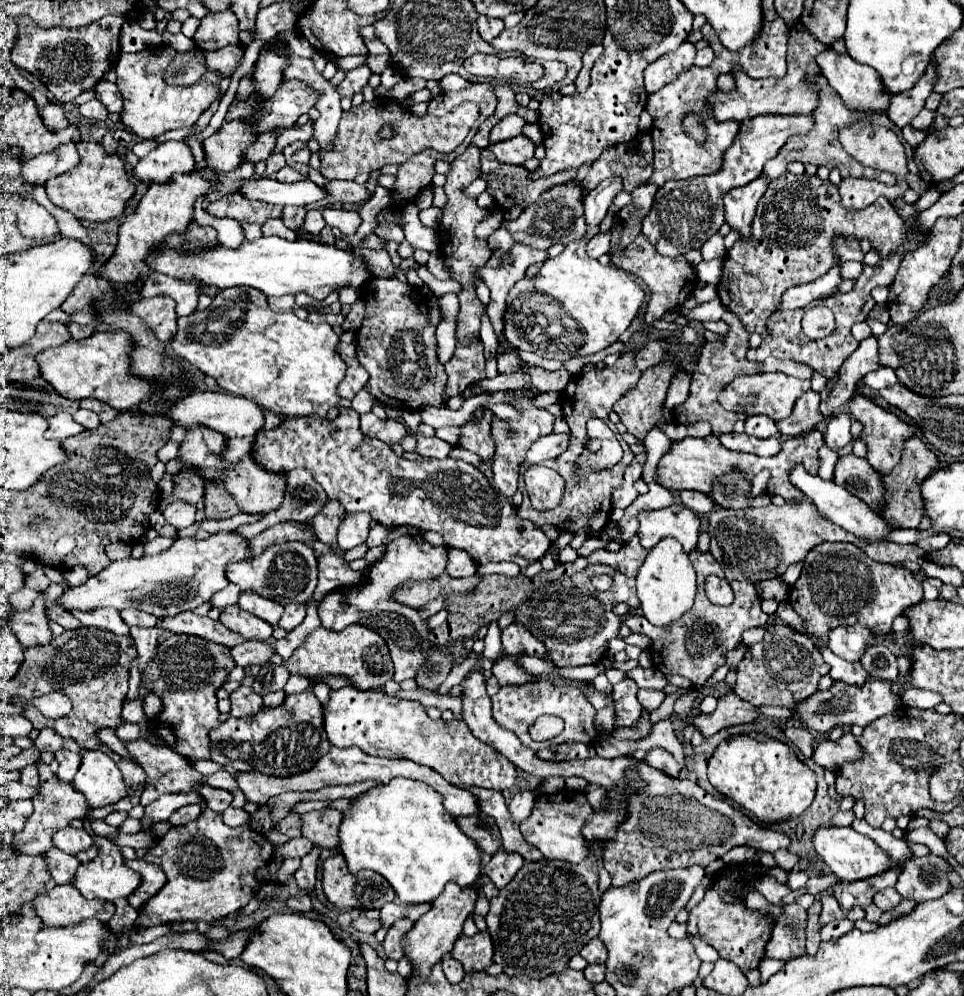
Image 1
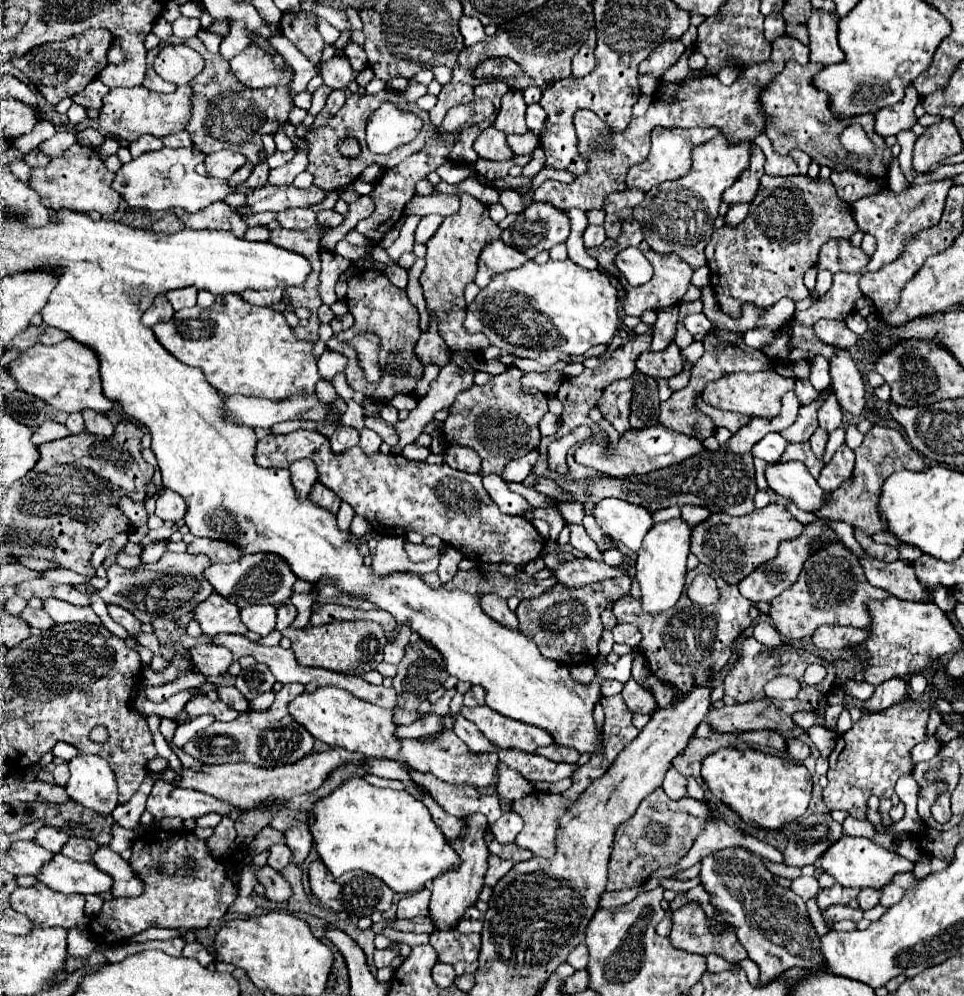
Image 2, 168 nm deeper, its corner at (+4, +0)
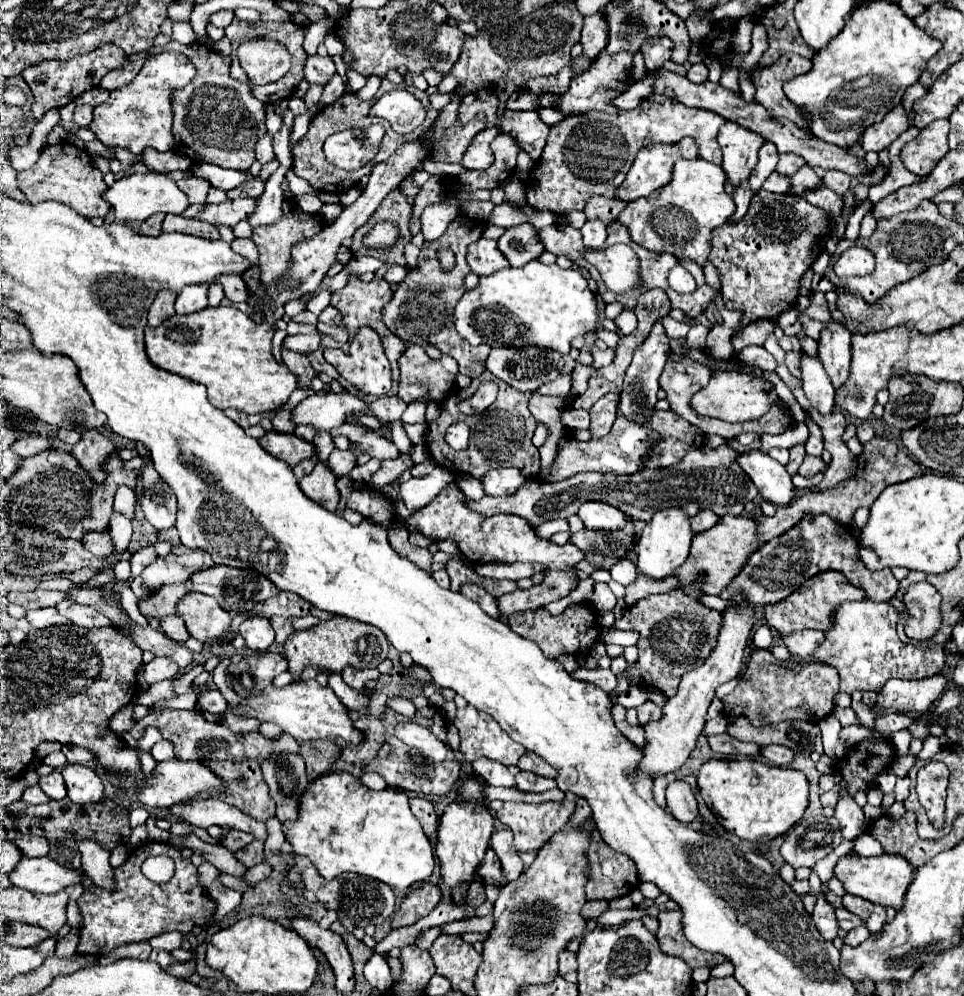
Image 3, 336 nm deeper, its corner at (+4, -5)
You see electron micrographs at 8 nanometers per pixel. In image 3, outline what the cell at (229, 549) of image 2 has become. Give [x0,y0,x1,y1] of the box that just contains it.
[130,546,214,600]

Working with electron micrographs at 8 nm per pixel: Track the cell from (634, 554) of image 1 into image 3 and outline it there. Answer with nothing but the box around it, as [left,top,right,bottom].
[496,568,578,620]

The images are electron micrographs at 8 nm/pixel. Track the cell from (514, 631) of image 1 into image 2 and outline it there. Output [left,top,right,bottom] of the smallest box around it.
[480,595,518,629]

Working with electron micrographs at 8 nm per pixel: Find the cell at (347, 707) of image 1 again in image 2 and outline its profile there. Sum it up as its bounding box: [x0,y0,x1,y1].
[288,687,498,789]

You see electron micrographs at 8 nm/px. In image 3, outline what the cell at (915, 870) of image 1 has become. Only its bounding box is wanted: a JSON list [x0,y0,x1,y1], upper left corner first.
[864,906,886,932]

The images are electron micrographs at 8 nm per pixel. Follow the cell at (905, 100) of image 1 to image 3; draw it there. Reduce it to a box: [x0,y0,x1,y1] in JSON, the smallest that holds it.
[860,106,908,152]

